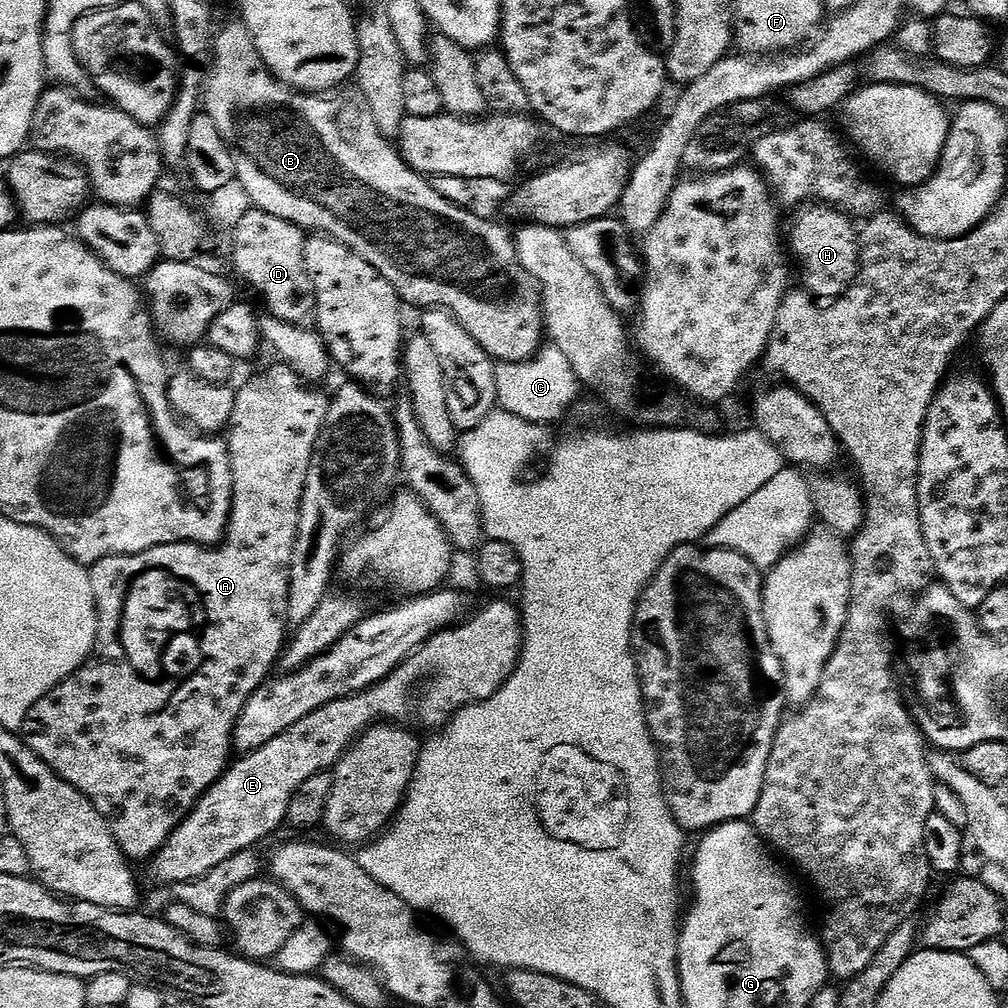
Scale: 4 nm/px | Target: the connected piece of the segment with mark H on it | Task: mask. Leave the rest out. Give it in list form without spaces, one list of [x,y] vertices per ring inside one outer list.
[[[819,202],[803,205],[795,216],[788,244],[800,266],[801,287],[818,300],[839,299],[856,280],[860,269],[858,234],[851,217]]]

